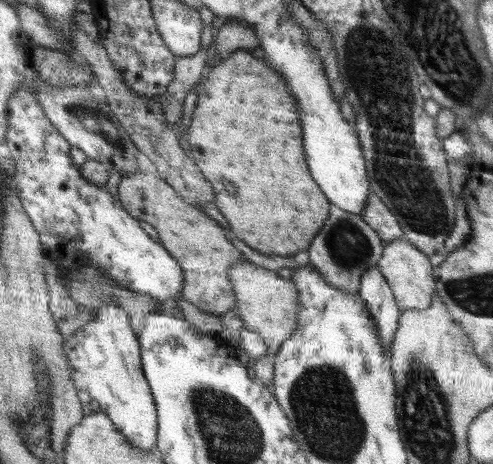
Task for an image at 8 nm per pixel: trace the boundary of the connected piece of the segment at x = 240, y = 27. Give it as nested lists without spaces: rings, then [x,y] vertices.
[[[236,19],[217,24],[213,43],[216,44],[216,50],[223,60],[234,51],[254,50],[259,46],[250,24]]]

